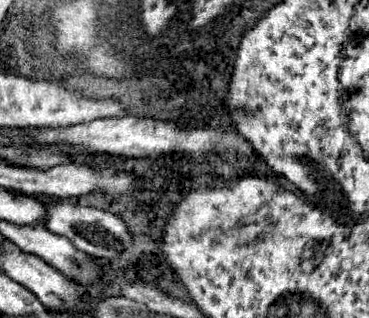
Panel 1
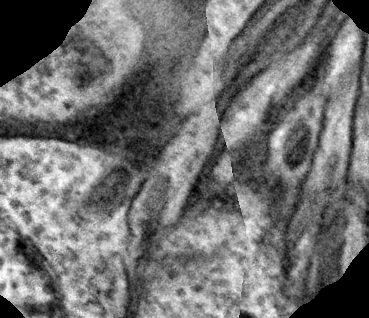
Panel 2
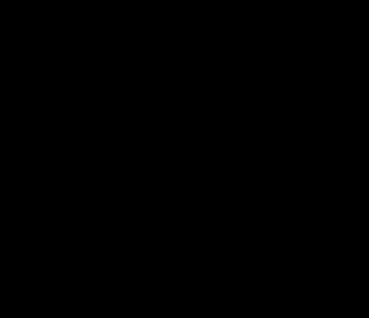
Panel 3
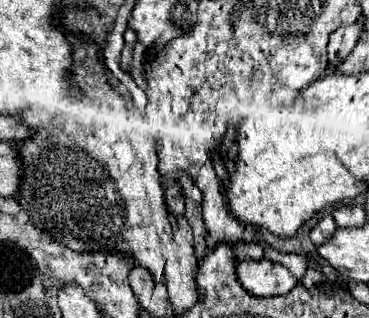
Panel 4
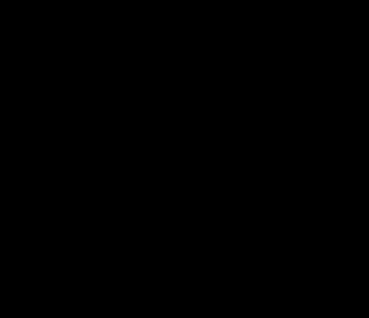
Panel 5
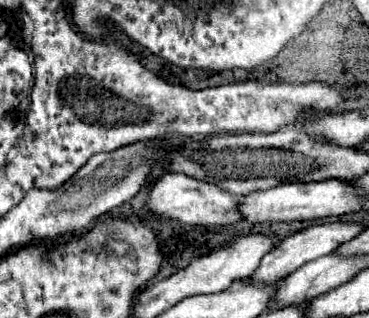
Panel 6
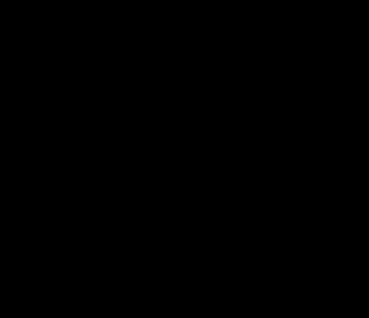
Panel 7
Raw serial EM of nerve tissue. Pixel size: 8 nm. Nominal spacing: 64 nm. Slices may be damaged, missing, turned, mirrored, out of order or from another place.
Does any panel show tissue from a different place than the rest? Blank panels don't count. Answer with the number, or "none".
4

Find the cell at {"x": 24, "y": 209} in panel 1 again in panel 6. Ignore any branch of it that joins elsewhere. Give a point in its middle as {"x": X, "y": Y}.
{"x": 318, "y": 241}

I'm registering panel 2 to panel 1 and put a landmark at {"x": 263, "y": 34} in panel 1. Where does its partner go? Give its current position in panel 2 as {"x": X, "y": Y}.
{"x": 43, "y": 150}

